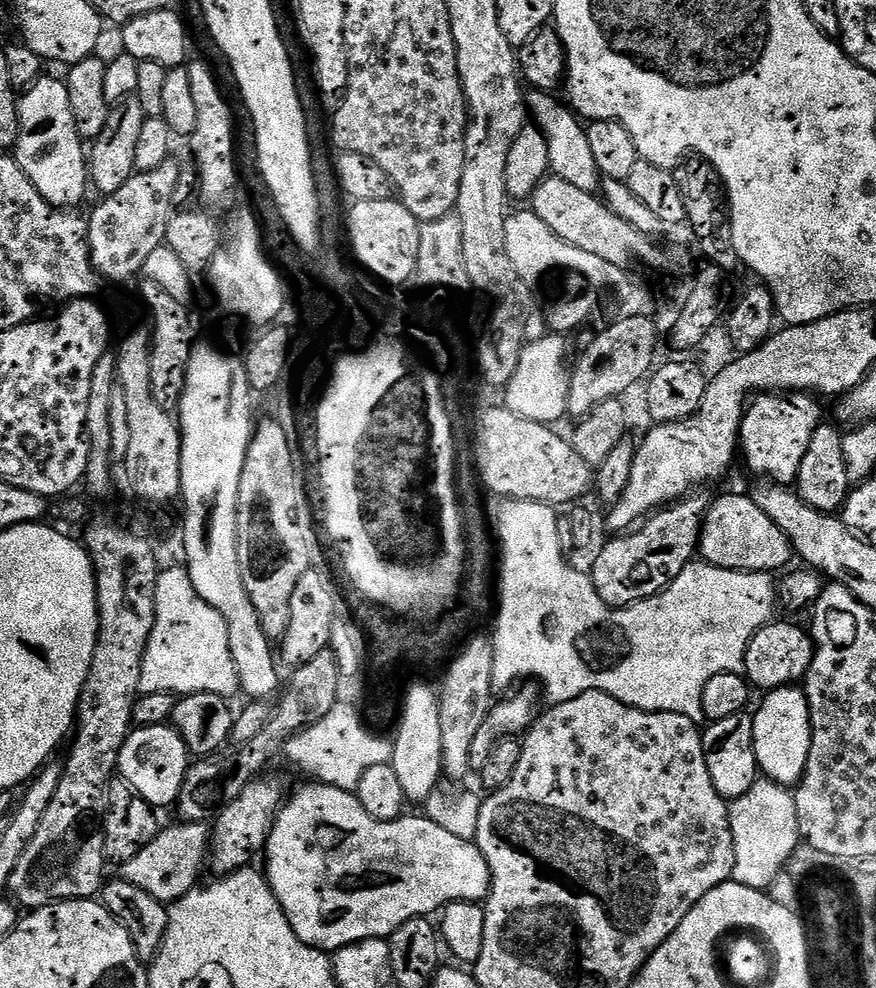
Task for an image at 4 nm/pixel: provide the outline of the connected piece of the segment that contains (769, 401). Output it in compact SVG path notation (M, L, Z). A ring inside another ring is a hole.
M760 394L747 405L740 426L739 447L749 470L760 476L756 478L785 486L795 485L806 450L810 450L810 438L814 438L822 423L820 404L816 400L819 399L808 394Z

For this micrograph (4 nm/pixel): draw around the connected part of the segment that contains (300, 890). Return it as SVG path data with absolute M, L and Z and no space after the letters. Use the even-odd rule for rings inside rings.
M319 782L307 783L287 797L276 815L266 847L268 884L294 934L306 946L335 954L340 948L364 939L390 938L398 926L419 916L431 917L445 904L456 904L459 900L471 904L487 901L492 890L490 866L473 841L442 830L438 822L424 814L404 814L392 821L376 820L363 808L356 792Z

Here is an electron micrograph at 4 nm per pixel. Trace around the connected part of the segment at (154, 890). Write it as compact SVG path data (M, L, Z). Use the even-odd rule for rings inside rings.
M176 822L173 828L165 827L142 850L142 854L134 854L130 862L122 865L122 878L138 890L146 890L146 894L153 896L165 906L171 906L181 900L184 895L197 887L200 871L210 860L210 828L207 823L186 824Z

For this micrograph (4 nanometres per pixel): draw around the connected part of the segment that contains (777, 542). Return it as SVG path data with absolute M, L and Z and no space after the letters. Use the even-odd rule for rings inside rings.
M751 495L720 496L713 499L704 516L704 528L700 532L699 555L705 561L719 568L735 572L767 572L776 574L779 568L794 560L792 543L766 518Z

